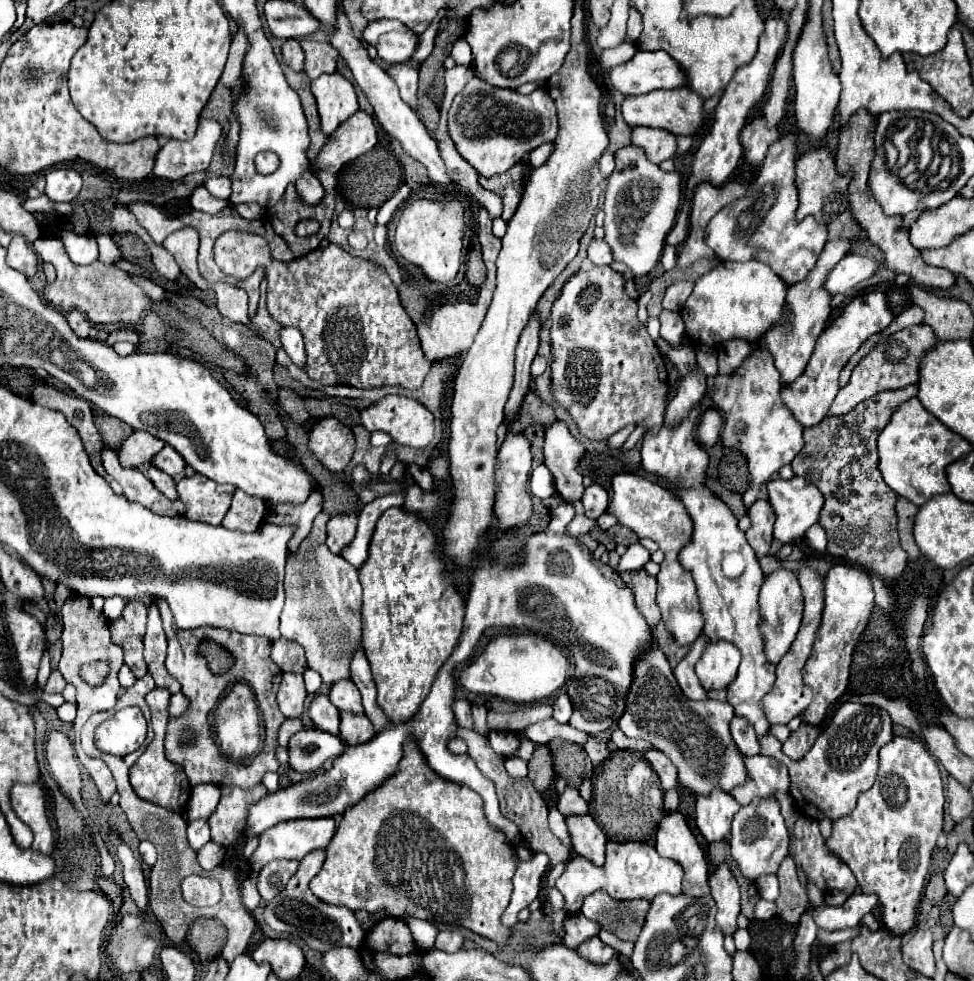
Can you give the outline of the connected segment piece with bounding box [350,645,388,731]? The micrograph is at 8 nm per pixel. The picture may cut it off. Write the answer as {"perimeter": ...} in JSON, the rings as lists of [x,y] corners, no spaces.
{"perimeter":[[[362,645],[354,651],[354,657],[350,661],[350,679],[356,683],[356,687],[360,689],[360,695],[362,695],[362,705],[364,705],[364,711],[366,715],[370,717],[372,725],[376,731],[382,731],[386,725],[388,725],[388,719],[386,715],[378,709],[376,705],[376,685],[374,685],[374,679],[372,679],[372,671],[370,671],[370,665],[364,657],[364,651],[362,651]]]}

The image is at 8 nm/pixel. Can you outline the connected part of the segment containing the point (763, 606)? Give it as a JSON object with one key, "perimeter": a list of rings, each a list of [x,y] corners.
{"perimeter":[[[776,569],[772,571],[760,589],[760,615],[762,615],[762,633],[766,639],[766,657],[772,663],[778,663],[790,649],[792,641],[796,639],[796,633],[802,623],[802,611],[804,611],[804,597],[800,583],[796,579],[796,573],[790,569]]]}

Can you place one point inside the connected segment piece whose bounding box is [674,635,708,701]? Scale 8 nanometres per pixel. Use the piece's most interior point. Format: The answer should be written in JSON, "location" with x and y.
{"location":[690,684]}

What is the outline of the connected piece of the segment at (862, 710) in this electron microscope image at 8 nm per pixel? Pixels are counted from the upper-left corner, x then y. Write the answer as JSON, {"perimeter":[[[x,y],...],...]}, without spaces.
{"perimeter":[[[842,703],[830,725],[816,739],[812,749],[798,761],[786,757],[782,753],[782,743],[766,733],[760,739],[760,753],[770,755],[776,761],[782,761],[790,773],[790,795],[798,805],[798,811],[816,821],[850,815],[856,799],[862,791],[870,789],[876,781],[878,771],[878,749],[886,745],[892,737],[892,721],[886,711],[874,705],[858,705],[858,703]]]}

